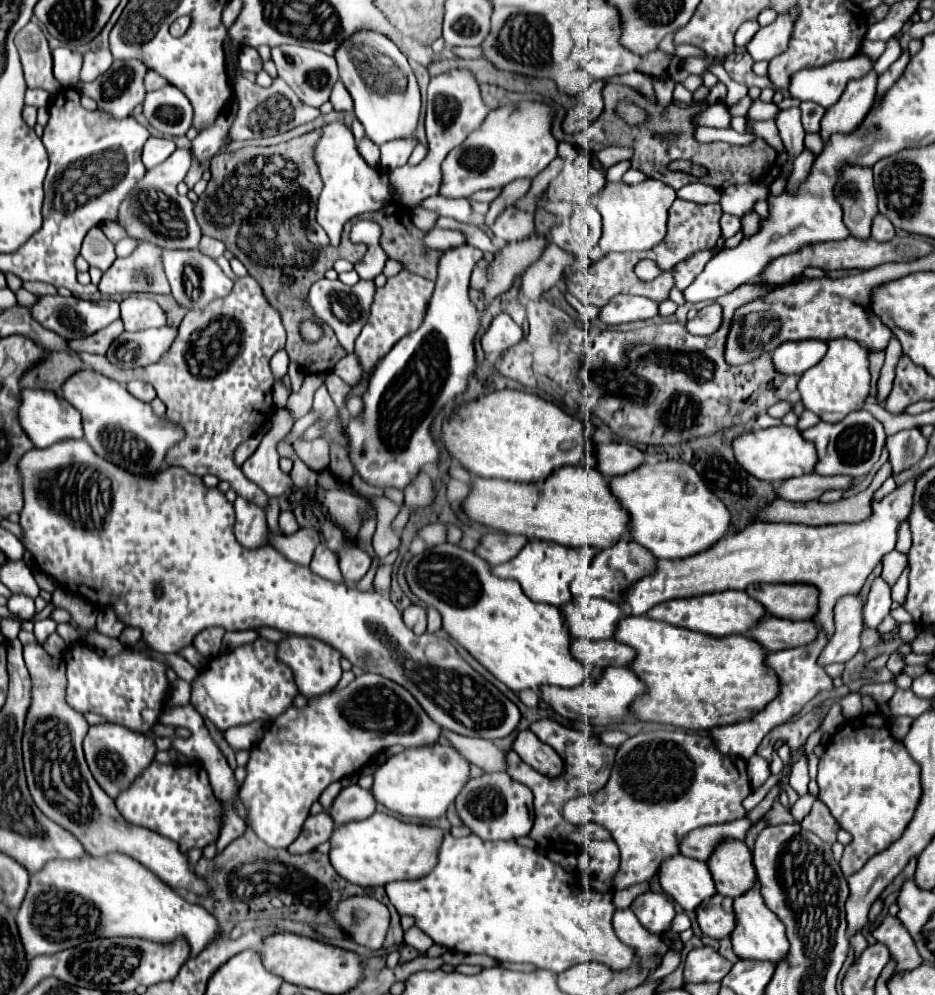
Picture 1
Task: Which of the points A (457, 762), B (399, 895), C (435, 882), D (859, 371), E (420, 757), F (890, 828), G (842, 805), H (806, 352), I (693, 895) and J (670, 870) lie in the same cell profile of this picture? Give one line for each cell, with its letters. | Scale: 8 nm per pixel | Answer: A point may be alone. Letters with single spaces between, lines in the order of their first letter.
A E
B C
D
F G
H
I J

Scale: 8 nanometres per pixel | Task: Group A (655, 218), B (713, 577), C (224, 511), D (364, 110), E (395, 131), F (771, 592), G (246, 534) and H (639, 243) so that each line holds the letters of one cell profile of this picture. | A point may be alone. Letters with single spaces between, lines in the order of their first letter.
A H
B
C
D E
F
G

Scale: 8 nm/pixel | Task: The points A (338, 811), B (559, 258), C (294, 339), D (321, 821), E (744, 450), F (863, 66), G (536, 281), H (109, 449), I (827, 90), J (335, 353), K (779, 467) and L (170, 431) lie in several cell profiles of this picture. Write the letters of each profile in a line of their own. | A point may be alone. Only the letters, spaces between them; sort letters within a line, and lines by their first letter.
A
B G
C J
D
E K
F I
H L

